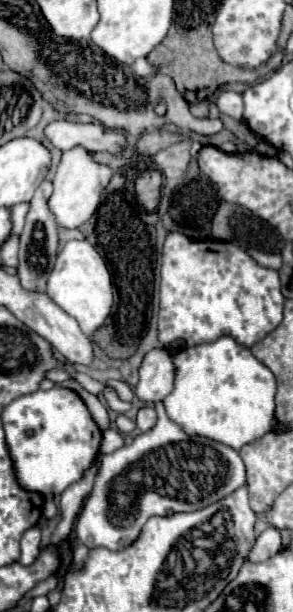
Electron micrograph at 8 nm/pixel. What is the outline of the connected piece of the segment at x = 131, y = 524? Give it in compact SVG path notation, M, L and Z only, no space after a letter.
M162 402L156 404L158 422L152 430L142 432L130 446L122 446L112 454L100 454L96 460L96 478L92 492L88 494L80 516L76 518L74 534L88 548L104 546L108 550L124 550L130 546L150 516L168 516L176 512L194 512L212 502L226 498L238 486L246 482L246 470L240 454L230 446L214 442L202 436L188 436L178 424L166 418Z

